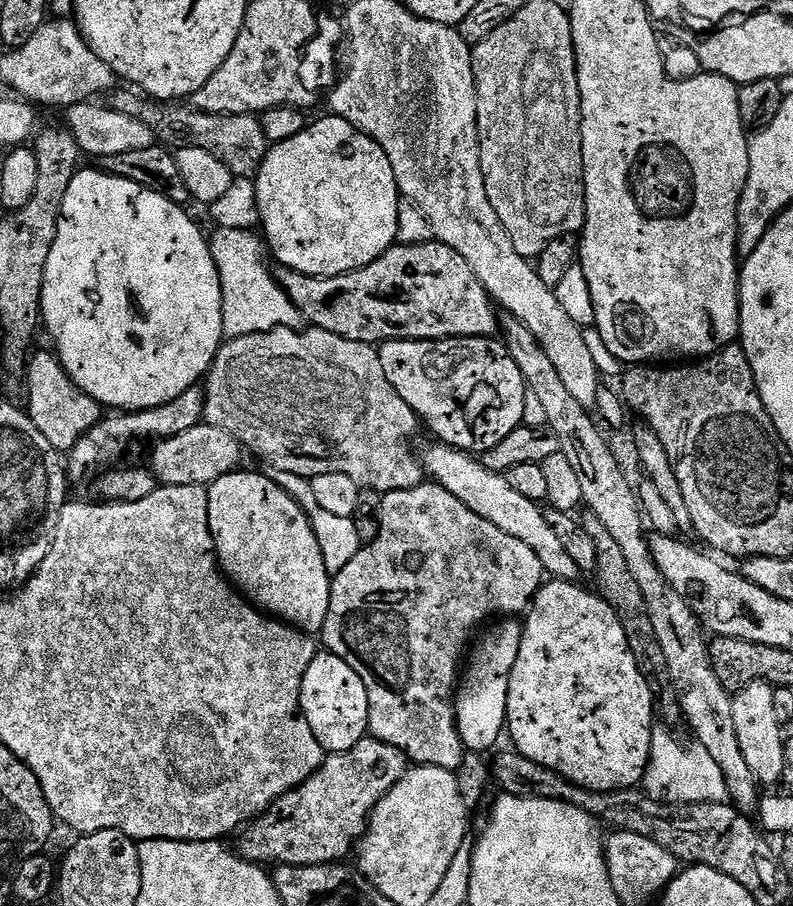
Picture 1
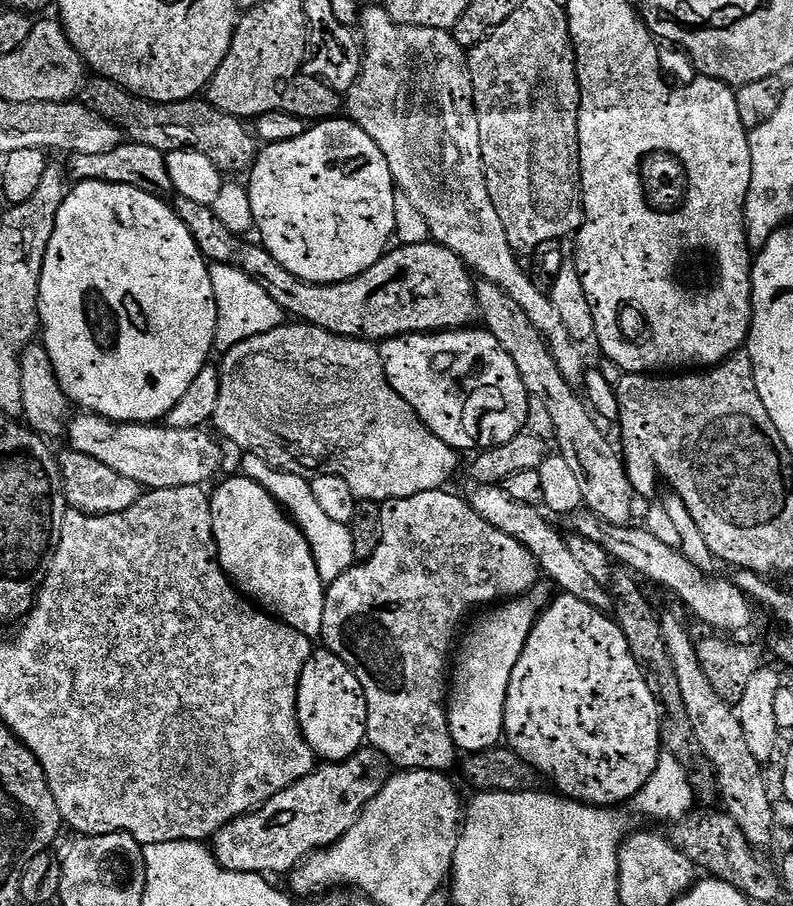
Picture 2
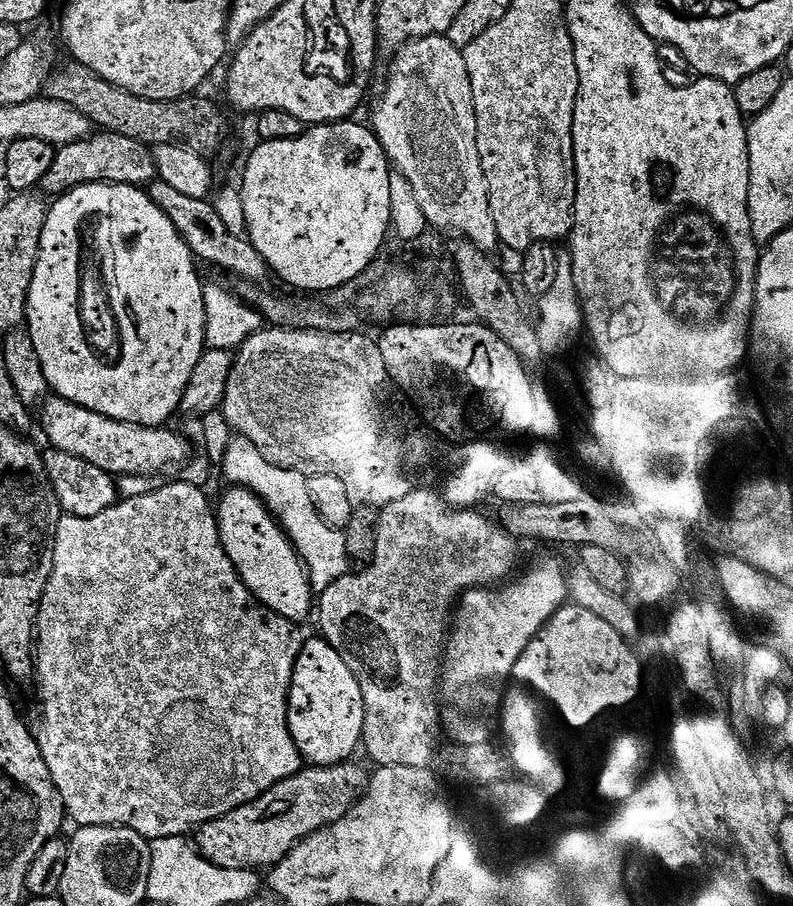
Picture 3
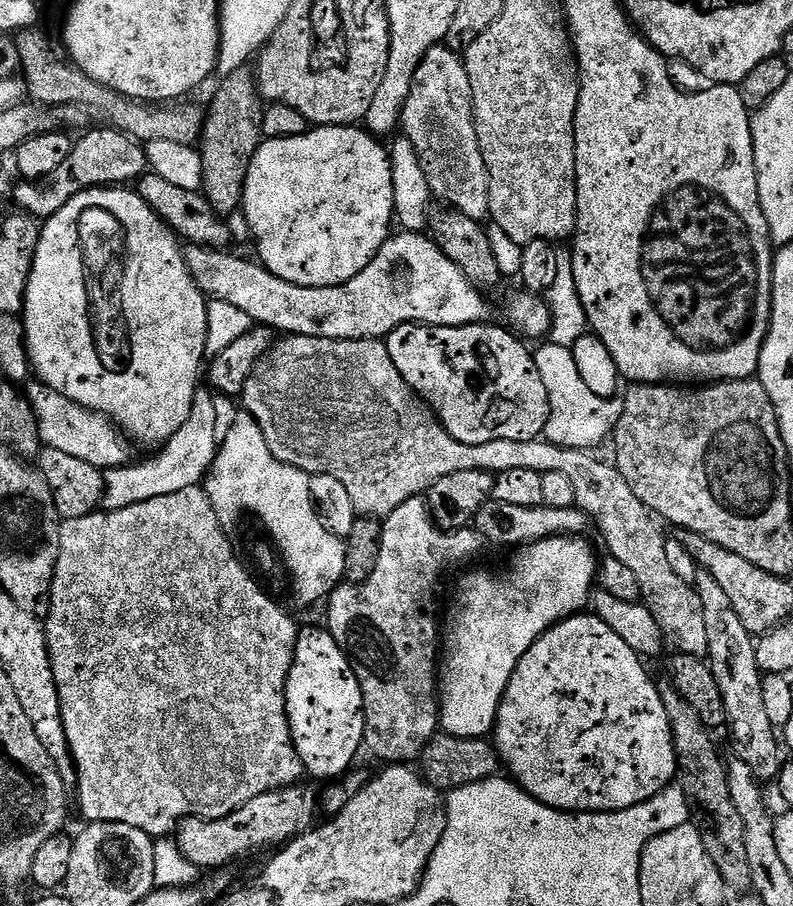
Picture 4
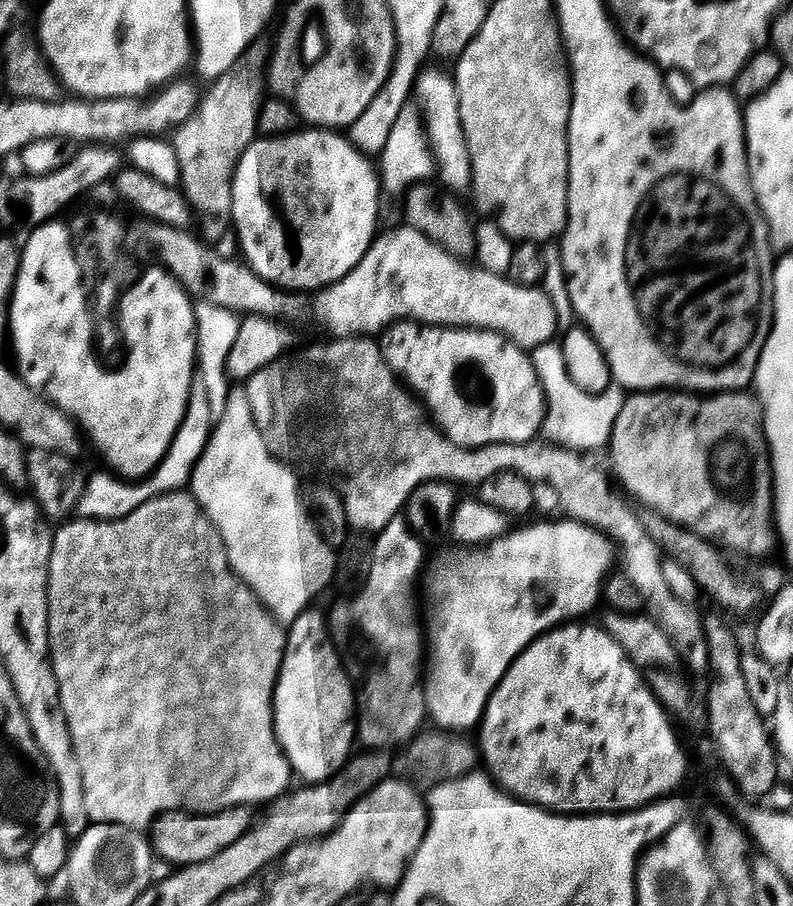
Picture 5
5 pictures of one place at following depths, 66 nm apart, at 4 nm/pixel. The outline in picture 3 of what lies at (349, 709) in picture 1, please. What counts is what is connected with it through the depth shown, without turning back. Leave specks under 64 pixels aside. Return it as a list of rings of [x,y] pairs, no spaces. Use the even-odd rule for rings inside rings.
[[[323,638],[305,639],[298,662],[292,675],[292,689],[288,692],[288,725],[290,734],[298,746],[301,757],[309,765],[342,764],[353,759],[352,756],[361,747],[364,739],[364,703],[358,678],[346,666],[342,654],[334,650]]]

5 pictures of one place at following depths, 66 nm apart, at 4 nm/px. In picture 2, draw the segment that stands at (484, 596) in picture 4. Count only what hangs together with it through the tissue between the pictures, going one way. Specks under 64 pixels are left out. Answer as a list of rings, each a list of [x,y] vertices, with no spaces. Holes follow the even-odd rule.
[[[533,590],[523,598],[509,598],[499,606],[492,606],[487,609],[485,616],[480,616],[476,620],[476,624],[469,623],[466,631],[463,633],[462,639],[458,644],[458,652],[460,648],[460,665],[453,667],[450,672],[450,723],[452,726],[452,740],[458,745],[459,751],[464,754],[471,754],[473,752],[485,752],[490,750],[493,746],[499,745],[502,740],[502,713],[506,710],[506,694],[508,693],[508,673],[514,670],[516,665],[516,658],[522,654],[524,649],[524,642],[530,638],[530,630],[532,629],[534,618],[539,616],[542,611],[542,603],[540,604],[539,591]]]

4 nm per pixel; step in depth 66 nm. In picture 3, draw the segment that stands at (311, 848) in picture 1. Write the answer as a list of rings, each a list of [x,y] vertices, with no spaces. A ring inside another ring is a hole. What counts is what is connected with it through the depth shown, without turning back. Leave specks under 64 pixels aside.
[[[357,762],[304,766],[288,780],[238,810],[206,822],[194,833],[200,853],[214,866],[226,870],[271,870],[296,844],[338,822],[356,805],[368,789],[369,769]]]

